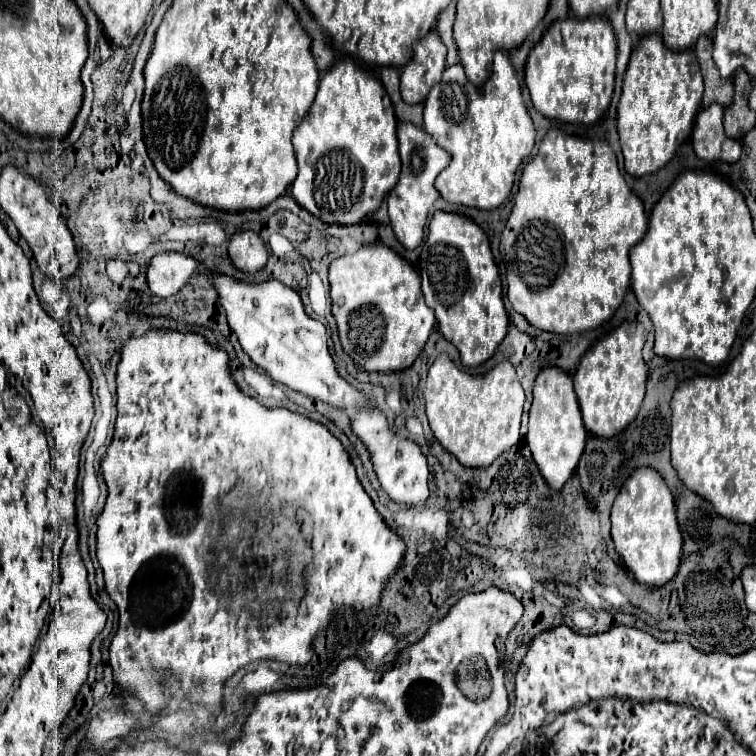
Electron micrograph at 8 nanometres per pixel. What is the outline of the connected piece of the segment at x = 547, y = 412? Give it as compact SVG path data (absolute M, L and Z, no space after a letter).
M543 368L533 386L533 404L529 410L529 424L527 424L527 446L543 474L543 478L553 486L553 490L561 490L561 486L573 474L581 450L585 446L587 430L583 426L583 418L579 412L579 404L573 392L571 376L561 368Z

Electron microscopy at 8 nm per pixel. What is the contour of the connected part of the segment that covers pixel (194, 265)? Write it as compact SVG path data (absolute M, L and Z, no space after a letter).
M165 252L153 256L147 270L147 284L155 296L173 296L197 274L203 274L201 262L181 252Z

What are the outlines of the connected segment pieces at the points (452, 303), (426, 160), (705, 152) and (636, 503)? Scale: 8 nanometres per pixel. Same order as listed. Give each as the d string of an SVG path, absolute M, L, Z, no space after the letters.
M435 212L429 224L429 236L423 246L421 258L419 258L419 276L423 280L423 294L429 304L429 308L435 310L437 316L437 328L449 340L455 344L455 348L461 354L463 366L479 366L487 358L493 356L495 348L507 334L509 326L509 316L503 306L503 296L501 296L501 278L497 264L493 260L491 248L489 248L489 238L485 230L475 224L471 218L461 216L461 214L449 214L449 212Z
M399 122L397 138L399 138L399 154L401 154L401 176L395 188L387 196L389 220L397 240L405 248L413 250L421 244L429 208L439 198L439 190L435 188L435 178L451 164L451 154L445 148L441 148L431 134L427 134L423 128L411 122Z
M719 104L703 108L697 114L691 138L695 154L703 160L737 162L741 156L741 144L727 138L723 132L723 108Z
M653 468L633 470L633 474L623 482L615 498L611 510L611 524L615 550L637 582L649 586L663 586L677 574L683 538L675 514L673 494L669 492L665 480L657 470Z

